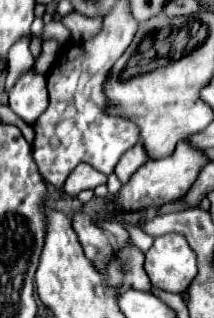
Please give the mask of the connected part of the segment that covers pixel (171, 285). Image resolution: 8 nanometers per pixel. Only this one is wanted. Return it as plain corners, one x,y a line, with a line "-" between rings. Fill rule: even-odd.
163,234
145,254
145,272
155,288
181,294
197,276
197,258
185,236

